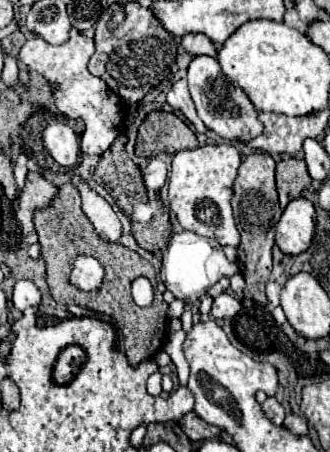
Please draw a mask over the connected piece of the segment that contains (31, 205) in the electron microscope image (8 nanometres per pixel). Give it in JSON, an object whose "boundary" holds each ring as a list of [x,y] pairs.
{"boundary":[[[28,173],[26,179],[26,187],[22,197],[18,199],[18,213],[16,219],[20,223],[22,229],[22,237],[26,243],[36,243],[38,235],[32,223],[32,213],[44,205],[48,205],[52,201],[52,197],[58,193],[56,185],[52,181],[48,181],[46,177],[38,175],[38,173]]]}

